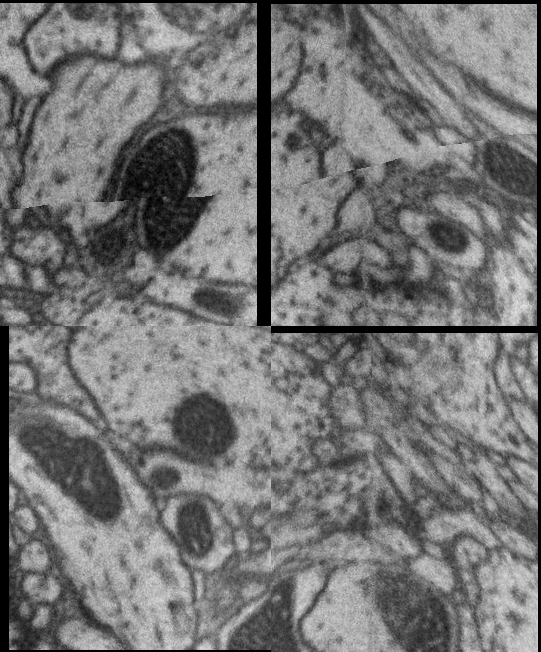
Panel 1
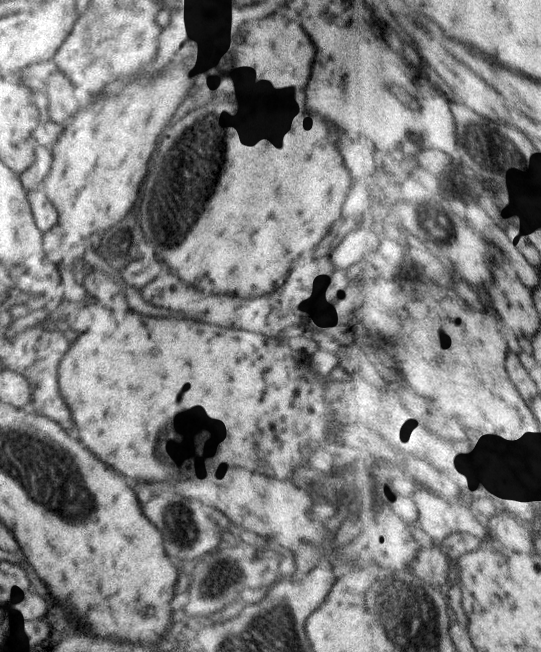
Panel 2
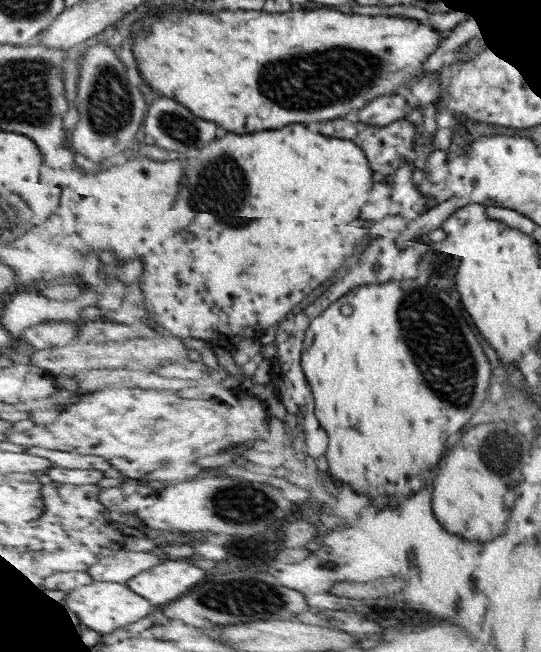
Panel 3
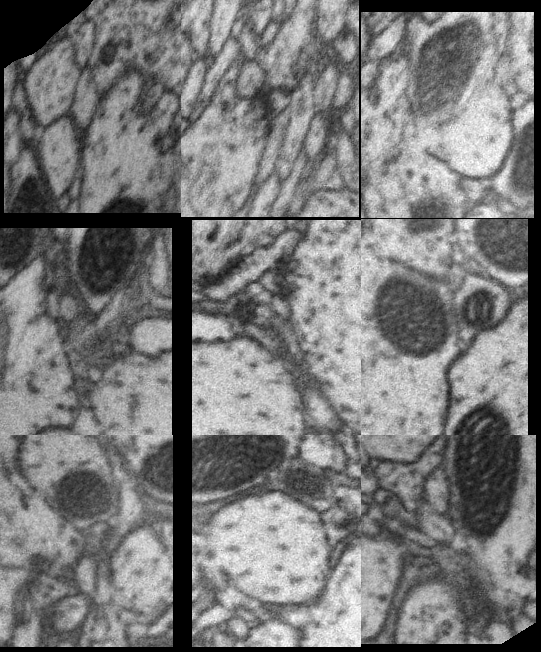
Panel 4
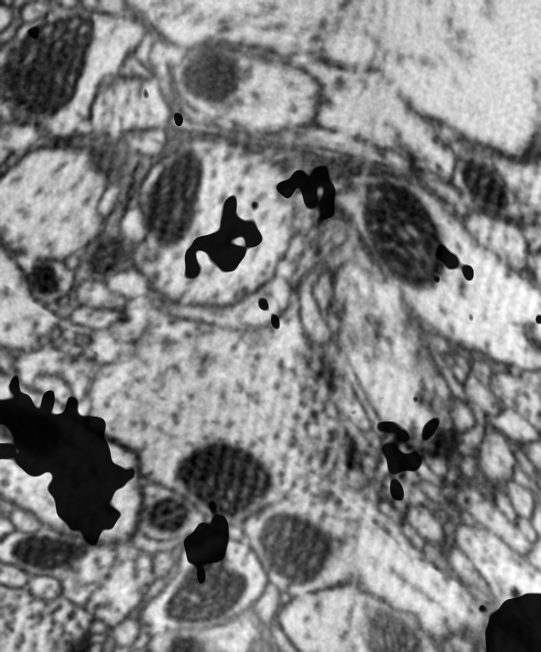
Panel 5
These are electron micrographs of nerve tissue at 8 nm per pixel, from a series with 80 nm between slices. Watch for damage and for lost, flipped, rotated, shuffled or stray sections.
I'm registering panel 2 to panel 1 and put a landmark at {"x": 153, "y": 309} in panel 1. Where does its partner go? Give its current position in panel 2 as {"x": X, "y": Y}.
{"x": 157, "y": 309}

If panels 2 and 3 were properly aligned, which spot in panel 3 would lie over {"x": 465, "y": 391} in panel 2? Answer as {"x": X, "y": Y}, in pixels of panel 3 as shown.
{"x": 112, "y": 420}

